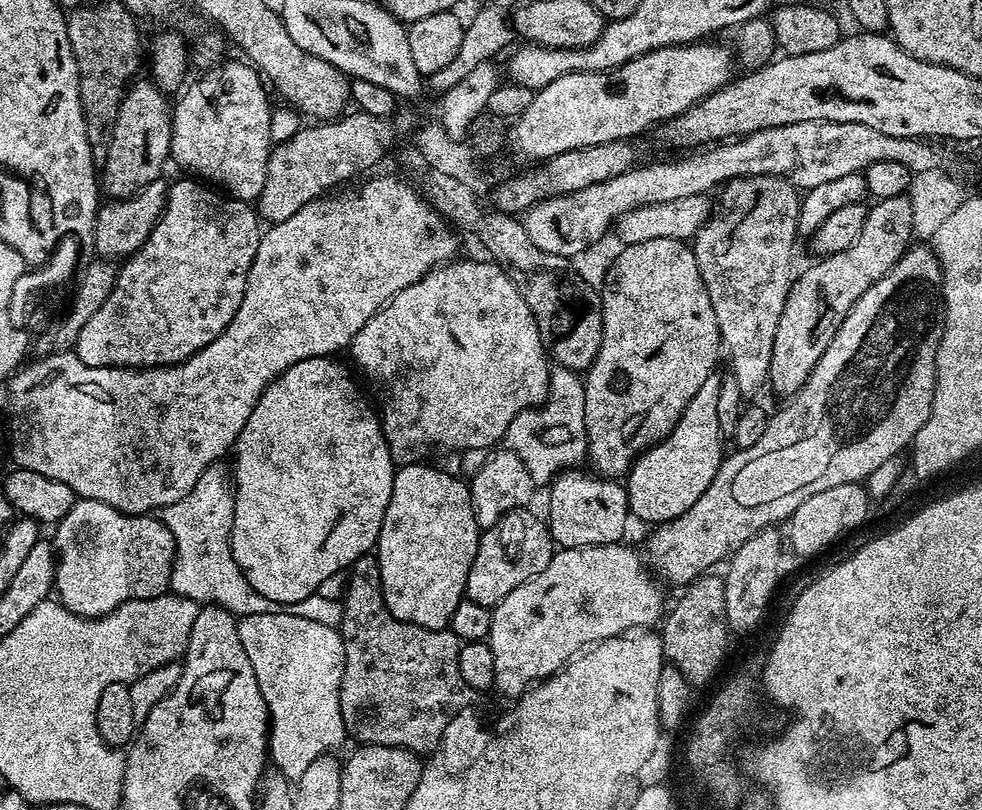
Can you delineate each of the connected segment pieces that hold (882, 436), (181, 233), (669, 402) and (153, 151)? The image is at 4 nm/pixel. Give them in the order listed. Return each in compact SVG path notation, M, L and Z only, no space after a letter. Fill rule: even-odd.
M909 247L908 251L904 253L904 257L881 280L874 282L874 286L870 286L870 290L866 290L866 294L862 294L862 298L858 298L858 302L854 302L854 306L850 310L850 314L846 314L838 334L834 334L834 342L830 342L830 346L826 346L826 354L822 354L822 358L818 358L818 366L814 366L810 378L806 378L803 386L793 396L787 397L781 403L784 405L777 412L773 411L769 415L766 434L762 434L762 439L759 442L754 442L754 446L732 450L729 456L727 453L721 459L720 469L714 482L710 482L710 486L706 486L706 494L702 494L702 497L694 502L694 506L690 510L686 510L684 514L671 519L670 522L657 525L651 531L653 534L648 542L650 556L648 560L653 571L662 580L664 578L668 583L678 586L677 588L687 587L709 570L715 569L712 567L719 560L721 562L727 561L733 552L738 551L747 540L754 538L754 534L758 534L763 528L783 525L792 517L794 510L798 510L798 506L802 506L802 502L806 502L806 498L814 498L814 494L822 494L822 490L834 486L860 484L867 481L868 476L874 474L874 470L878 470L878 466L882 466L882 462L897 459L901 455L899 452L903 448L905 451L911 445L912 439L918 434L918 430L922 430L926 418L930 418L932 413L934 386L936 385L936 351L944 329L944 275L942 274L942 266L931 247L916 247Z
M196 178L188 179L168 184L168 200L154 230L144 245L119 265L116 285L110 290L106 302L102 302L98 314L82 326L74 351L86 366L141 369L180 364L198 349L214 342L214 338L230 326L230 318L238 314L242 294L246 294L246 278L254 254L258 254L261 217L251 203L219 191L211 192L207 183Z
M650 238L650 242L626 244L619 249L621 252L612 260L608 273L604 276L604 285L598 291L602 302L602 346L598 350L598 358L588 367L584 381L584 421L587 422L588 435L587 463L592 463L597 473L605 478L620 478L632 466L632 461L641 456L648 448L653 448L659 440L666 439L674 430L678 418L682 418L682 410L698 394L702 382L713 379L716 359L722 356L722 341L718 318L714 318L714 306L710 306L710 294L706 294L706 286L702 282L702 274L698 270L698 262L694 258L691 247L683 240L674 238Z
M151 79L139 80L125 91L120 101L112 138L102 161L103 191L117 200L129 199L150 182L161 179L160 171L170 160L173 105L165 91Z

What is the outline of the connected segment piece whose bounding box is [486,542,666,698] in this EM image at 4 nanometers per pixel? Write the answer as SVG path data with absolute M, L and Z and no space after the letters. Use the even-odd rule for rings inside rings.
M621 542L553 551L552 561L542 574L534 574L496 604L492 609L492 625L486 641L490 650L494 650L495 691L504 696L523 697L537 681L543 682L556 675L569 660L589 646L612 636L647 629L665 615L664 592L656 585L657 577L644 560L640 561L639 554L626 545Z

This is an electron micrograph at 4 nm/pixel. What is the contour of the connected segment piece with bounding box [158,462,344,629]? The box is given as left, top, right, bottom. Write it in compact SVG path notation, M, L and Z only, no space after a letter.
M217 462L206 466L206 470L202 470L202 478L198 478L198 482L194 482L194 490L190 490L190 494L186 494L186 498L159 509L158 518L168 527L176 543L176 558L170 577L171 591L182 598L218 604L237 618L250 614L278 614L284 611L286 614L298 614L298 618L310 618L310 622L319 622L322 626L339 629L344 620L344 605L337 597L335 600L332 596L313 594L310 598L302 598L302 602L286 604L282 608L278 602L270 602L270 598L262 598L262 594L255 592L250 586L250 582L246 582L238 562L234 562L232 553L232 523L234 522L234 502L236 501L234 480L229 469L227 472L222 465L223 463Z

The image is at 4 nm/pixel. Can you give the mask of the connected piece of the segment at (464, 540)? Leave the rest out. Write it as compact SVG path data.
M428 462L399 465L392 474L390 502L374 549L376 562L380 565L380 588L390 614L407 624L447 629L454 610L458 610L461 600L465 599L468 571L478 550L481 531L472 505L472 489L465 481L463 484L458 477L440 468L431 468Z

